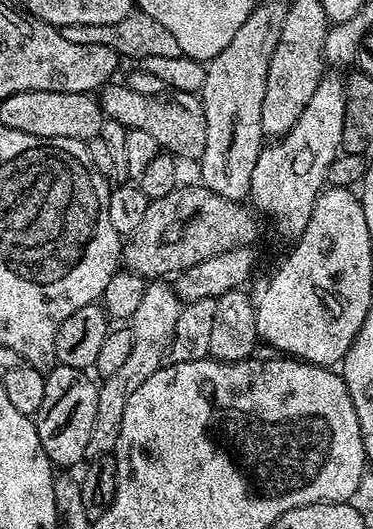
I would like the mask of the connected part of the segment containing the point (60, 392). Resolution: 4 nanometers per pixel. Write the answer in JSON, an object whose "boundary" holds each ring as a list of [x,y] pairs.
{"boundary":[[[52,366],[46,377],[45,398],[41,401],[41,409],[33,416],[37,437],[52,465],[78,468],[87,459],[85,445],[89,445],[89,435],[93,430],[99,388],[87,371],[72,367]]]}

